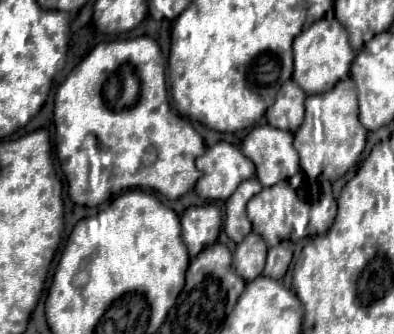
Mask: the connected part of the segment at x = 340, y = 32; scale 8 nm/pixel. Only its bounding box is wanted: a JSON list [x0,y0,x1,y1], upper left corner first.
[292,17,354,95]

